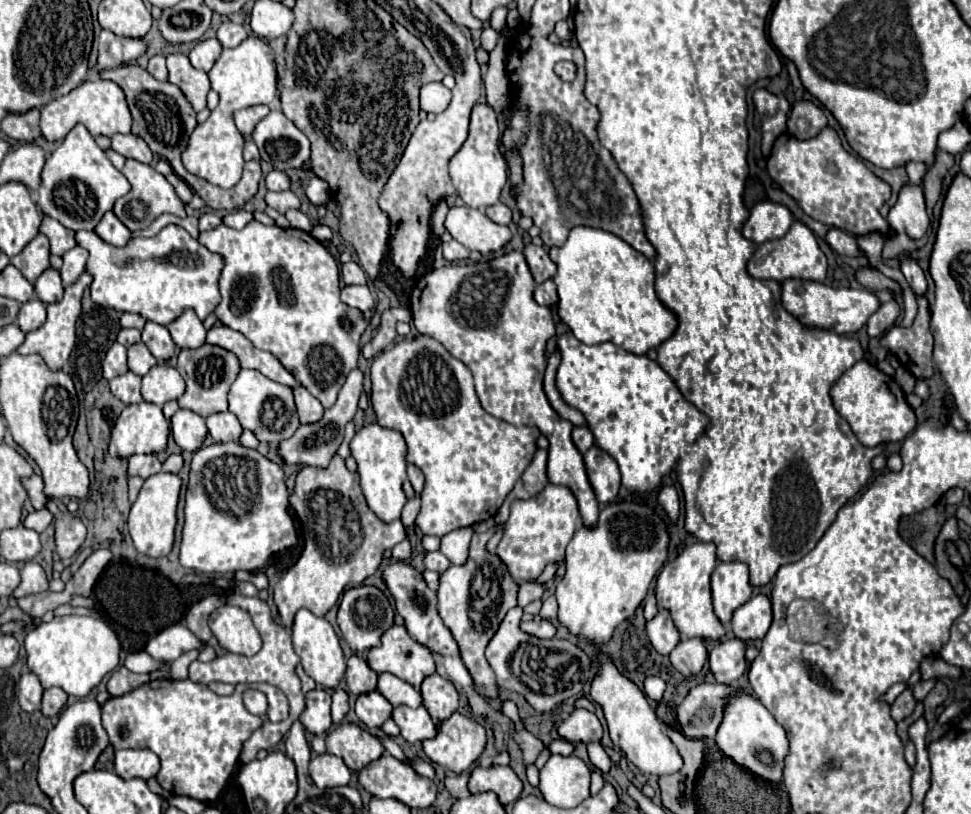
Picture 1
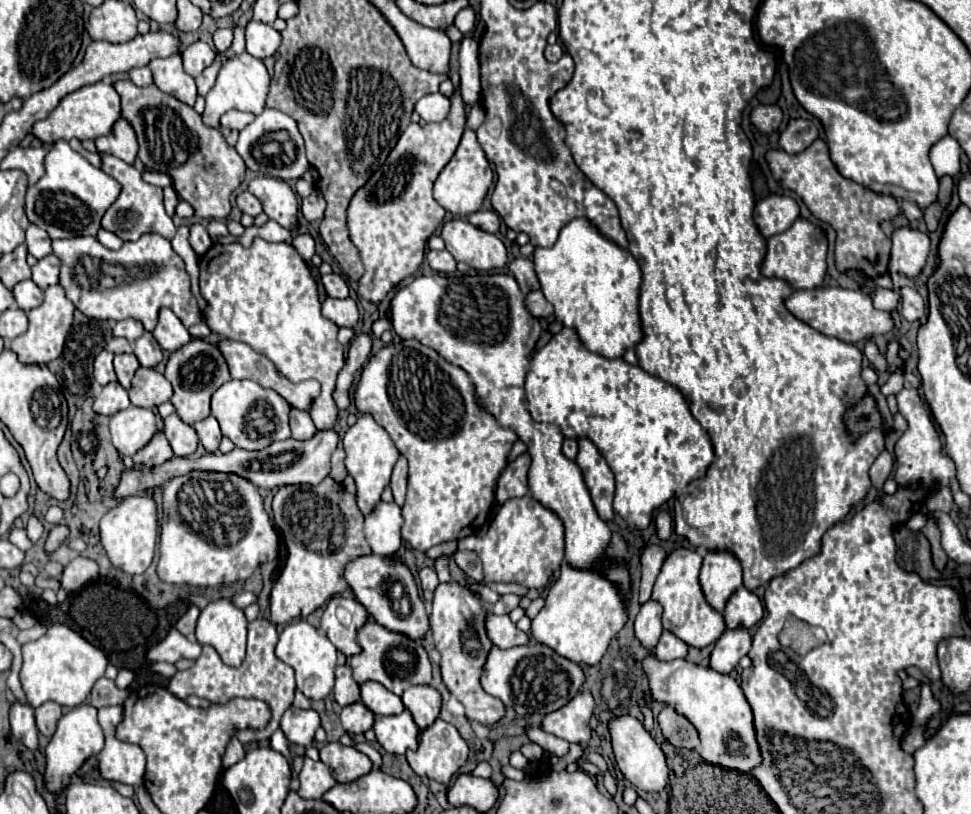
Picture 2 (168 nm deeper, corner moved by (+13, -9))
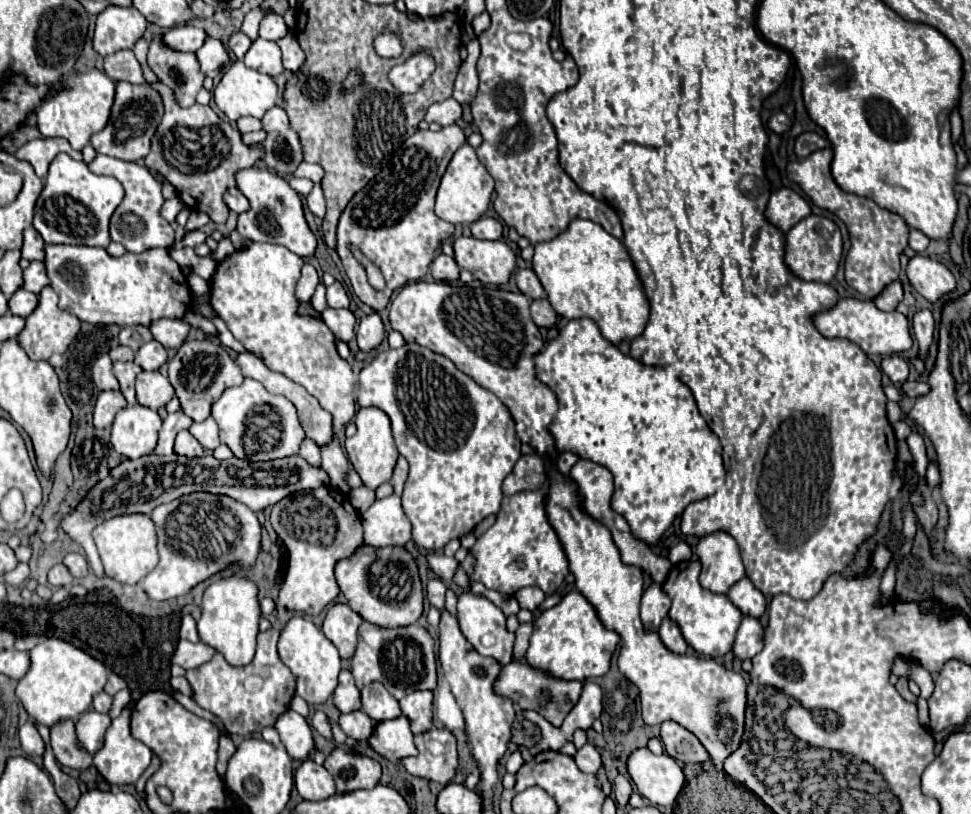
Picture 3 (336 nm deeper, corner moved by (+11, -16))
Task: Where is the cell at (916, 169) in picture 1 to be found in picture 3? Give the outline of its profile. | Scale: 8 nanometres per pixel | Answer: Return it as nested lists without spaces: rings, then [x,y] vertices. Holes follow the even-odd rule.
[[[910,228],[910,248],[912,250],[916,250],[916,252],[924,252],[926,250],[926,246],[928,246],[928,242],[930,242],[930,238],[928,236],[924,236],[924,232],[920,232],[920,230],[916,230],[916,228]]]

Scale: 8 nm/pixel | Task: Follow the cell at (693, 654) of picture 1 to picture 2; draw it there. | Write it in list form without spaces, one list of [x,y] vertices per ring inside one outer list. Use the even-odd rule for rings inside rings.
[[[662,631],[660,641],[654,651],[656,651],[658,659],[674,661],[674,659],[682,659],[688,655],[688,645],[682,639],[678,639],[672,631]]]

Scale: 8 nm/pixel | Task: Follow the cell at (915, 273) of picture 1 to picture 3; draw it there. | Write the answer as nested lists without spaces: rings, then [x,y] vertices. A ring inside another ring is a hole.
[[[928,308],[918,310],[912,316],[912,330],[914,330],[914,336],[920,342],[920,354],[918,356],[924,358],[930,344],[932,344],[932,336],[934,336],[934,320],[932,320],[932,312]]]

